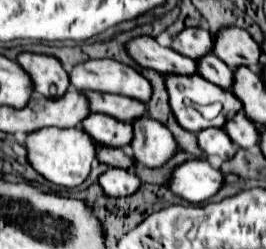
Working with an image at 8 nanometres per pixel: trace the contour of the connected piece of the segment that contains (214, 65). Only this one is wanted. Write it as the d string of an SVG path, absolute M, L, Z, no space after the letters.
M210 53L208 57L200 57L200 61L196 61L196 63L200 65L200 75L204 79L212 81L214 85L218 85L222 89L232 89L232 71L216 55Z

